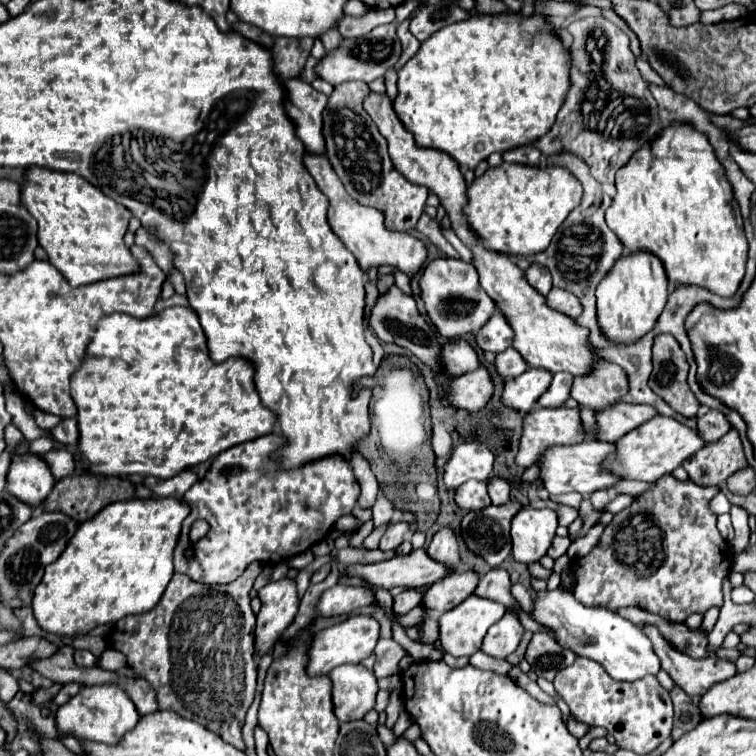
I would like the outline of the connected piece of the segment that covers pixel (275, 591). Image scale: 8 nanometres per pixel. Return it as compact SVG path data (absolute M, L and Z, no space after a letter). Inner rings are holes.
M291 578L271 582L259 590L259 600L263 606L257 614L255 644L259 648L259 654L265 654L297 614L297 584Z

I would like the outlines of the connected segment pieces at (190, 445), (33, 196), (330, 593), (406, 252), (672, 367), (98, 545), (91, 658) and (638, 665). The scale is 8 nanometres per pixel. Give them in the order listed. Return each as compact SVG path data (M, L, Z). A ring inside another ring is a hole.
M171 306L165 308L163 312L151 314L147 318L135 318L129 314L111 314L105 316L95 334L91 344L87 346L87 354L85 360L81 364L81 368L73 374L71 378L71 396L77 404L77 422L79 422L79 450L83 454L83 464L89 472L93 474L105 474L105 476L129 476L129 474L139 474L139 476L155 476L155 478L171 478L177 472L189 468L189 466L197 466L209 458L215 458L219 452L237 446L241 442L247 440L255 440L259 436L265 436L269 432L273 432L277 428L277 416L275 412L271 412L269 408L265 408L261 404L261 398L255 390L255 368L247 358L229 358L221 364L215 364L209 358L209 350L207 350L207 336L199 324L199 318L195 314L193 308L185 308L185 306Z
M29 166L23 176L21 202L39 222L37 240L49 254L49 262L69 280L71 286L83 286L135 272L137 260L123 244L131 212L95 190L95 186L85 178L79 178L79 174Z
M335 584L333 588L325 590L317 610L321 616L339 616L339 614L351 614L357 608L375 604L375 592L367 586L351 586L351 584Z
M305 154L305 166L307 166L309 174L315 178L319 190L329 198L329 216L327 218L329 218L333 232L355 254L363 272L369 272L371 268L379 268L381 264L387 264L387 266L401 270L409 278L413 278L423 268L423 264L427 260L425 244L419 238L411 236L409 232L387 230L381 210L375 210L369 206L359 206L359 202L355 202L355 198L351 198L347 194L347 190L343 190L343 184L339 182L339 176L335 174L335 170L327 162L327 158Z
M659 334L653 342L653 372L649 388L673 410L691 418L697 416L699 402L687 386L689 364L679 342L671 334Z
M179 498L165 500L125 500L105 506L95 518L79 524L75 538L63 554L45 570L41 584L35 588L33 614L39 626L57 636L85 634L99 624L115 624L119 618L145 614L161 600L173 576L173 550L181 534L181 522L189 514L189 506Z
M77 650L74 654L74 661L83 667L95 666L96 657L89 650Z
M569 590L539 592L539 598L533 610L533 620L551 628L557 642L571 648L577 656L585 656L595 662L601 662L607 674L615 680L633 682L649 674L657 676L661 670L661 664L651 646L651 640L639 630L639 626L627 622L617 612L611 612L605 608L585 608L581 602L575 600L573 592Z

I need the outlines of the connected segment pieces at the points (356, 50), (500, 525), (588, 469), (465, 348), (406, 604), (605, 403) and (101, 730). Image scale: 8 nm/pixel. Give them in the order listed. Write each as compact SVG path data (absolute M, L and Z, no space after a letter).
M385 24L371 30L367 36L361 38L345 38L345 42L331 54L325 54L323 60L317 64L315 72L319 78L327 80L329 84L337 86L347 80L361 80L361 82L373 82L375 78L383 76L401 56L401 42L395 32L397 24Z
M507 502L465 514L461 522L461 538L465 546L481 556L491 568L497 568L511 552L509 524L519 510L519 502Z
M587 440L587 442L575 444L575 446L553 446L539 460L539 464L541 464L541 476L539 478L543 480L545 490L549 494L565 494L565 492L593 494L595 490L611 488L623 480L617 474L611 474L603 466L605 458L609 458L613 452L615 452L615 444L607 444L607 442L599 442L599 440Z
M449 340L443 346L443 362L447 372L453 376L467 374L469 370L481 366L477 350L467 340Z
M403 590L401 594L397 594L393 598L393 610L397 614L407 614L411 608L415 608L417 604L421 604L421 598L423 598L423 592L421 590Z
M601 360L595 364L589 376L575 378L571 396L579 402L579 406L599 412L617 404L627 392L629 392L629 382L621 366Z
M83 686L77 696L73 696L67 704L57 708L55 724L59 736L73 736L77 740L91 740L103 744L117 744L123 734L135 728L139 722L139 712L129 696L117 686Z

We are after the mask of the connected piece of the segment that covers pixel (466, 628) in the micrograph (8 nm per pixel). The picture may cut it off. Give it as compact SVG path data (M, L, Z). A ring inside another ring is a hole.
M471 594L467 600L463 600L459 606L451 608L449 612L445 612L439 618L439 642L441 642L443 650L455 658L473 656L475 652L481 650L481 644L483 644L483 638L485 638L489 626L499 622L503 614L505 614L503 604L479 598L477 594Z

